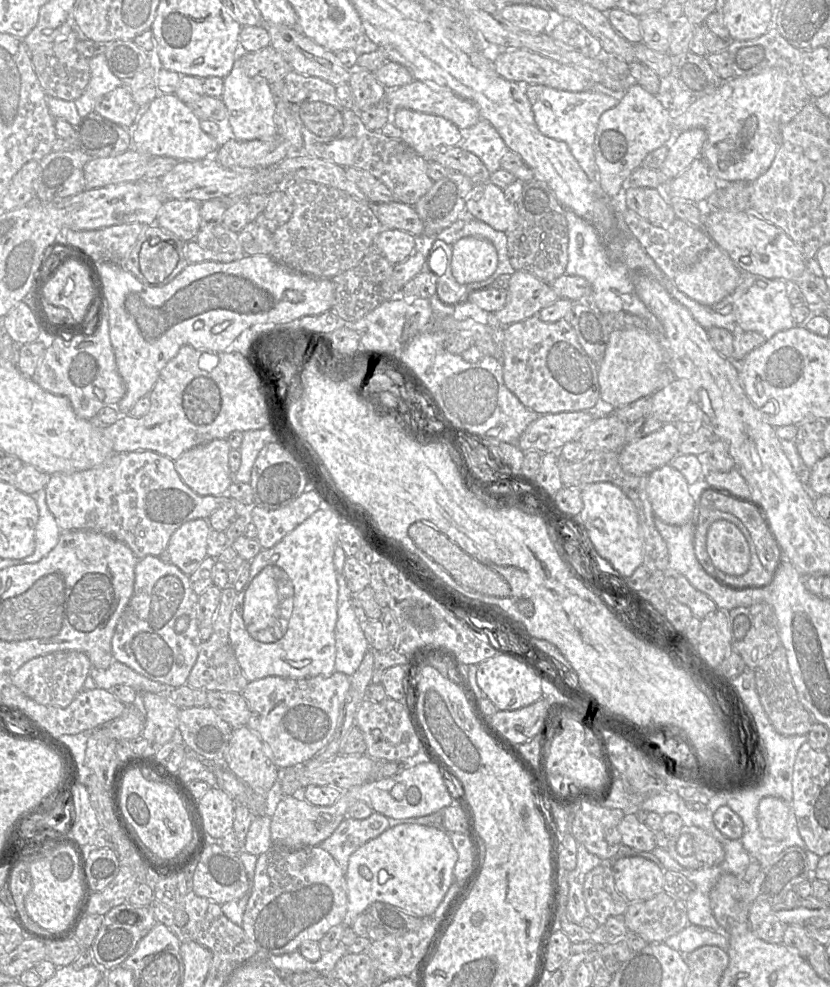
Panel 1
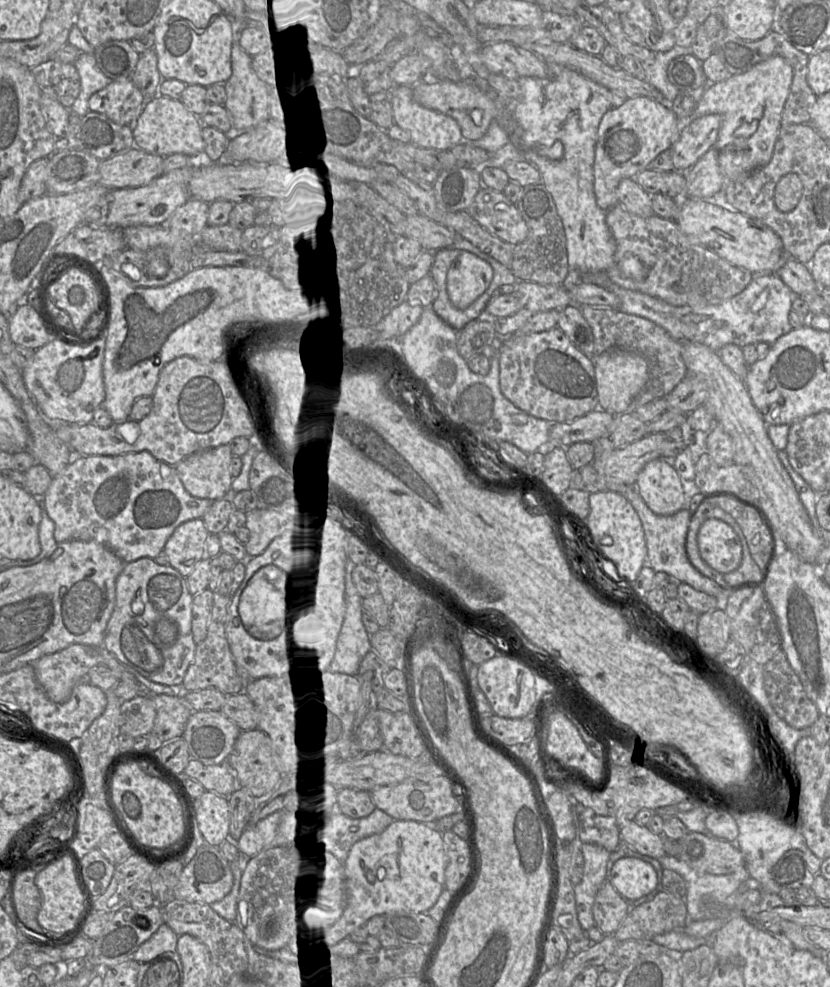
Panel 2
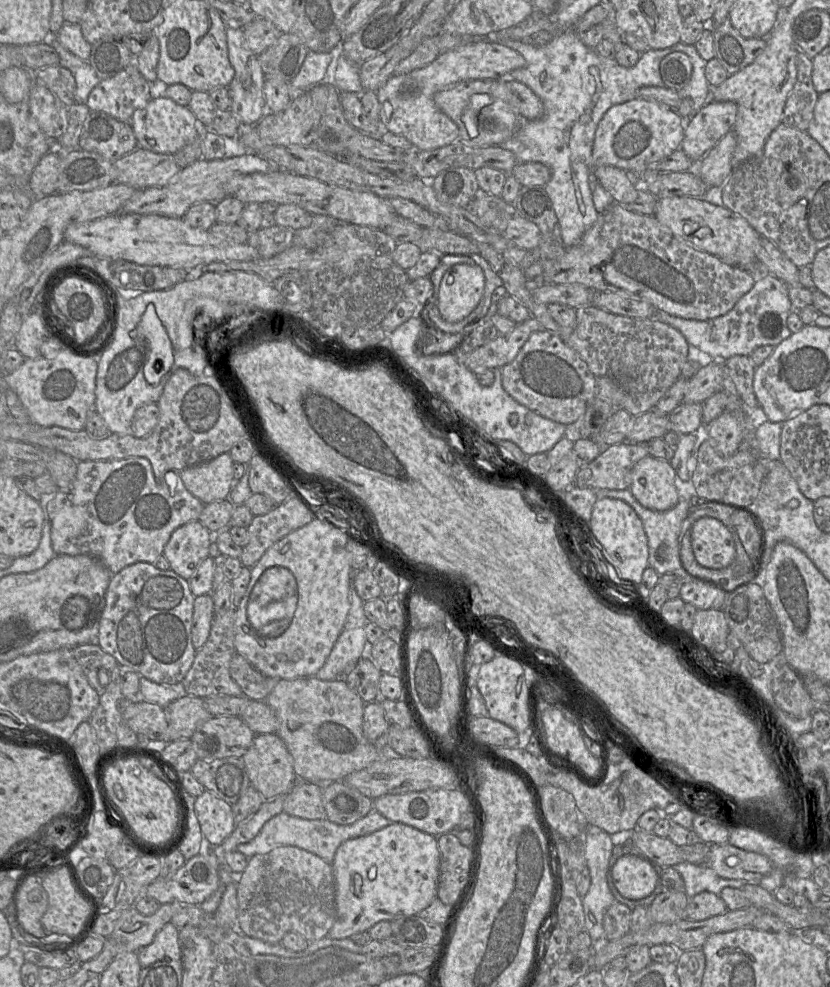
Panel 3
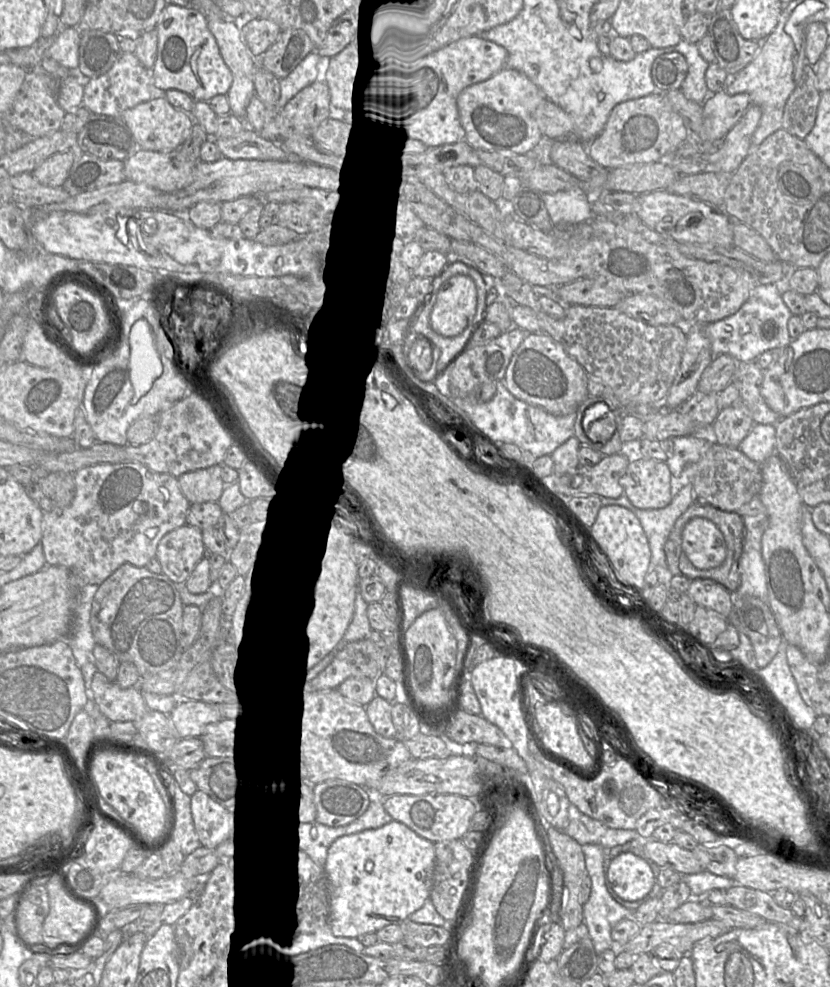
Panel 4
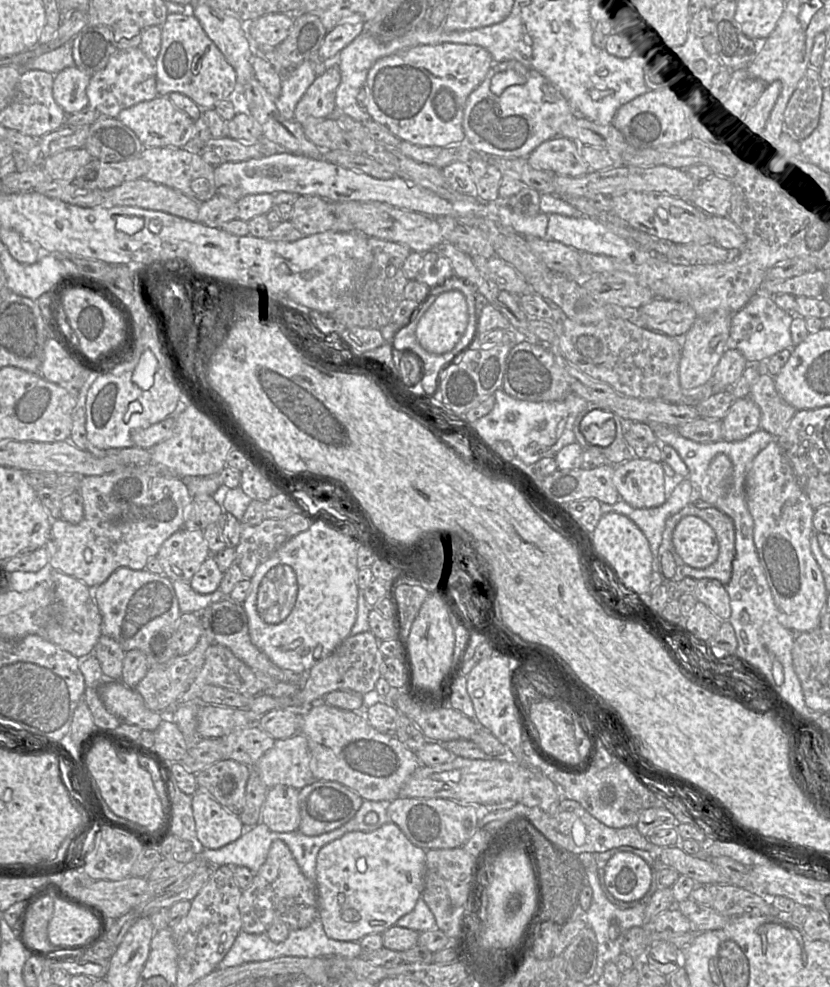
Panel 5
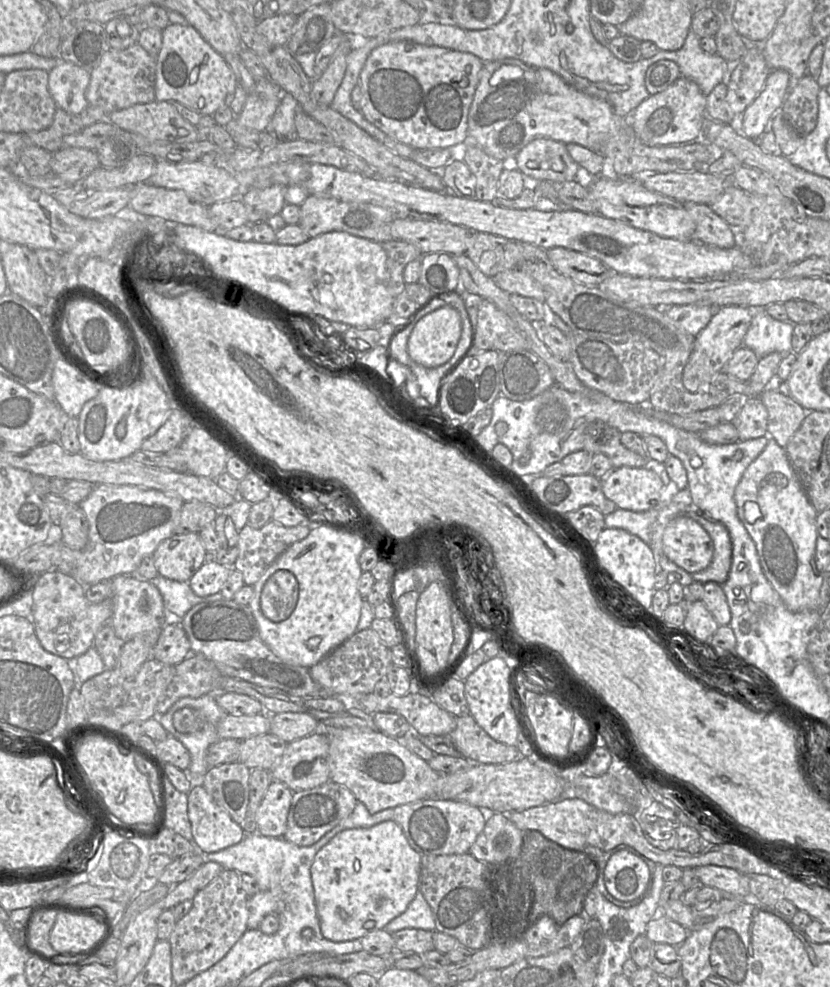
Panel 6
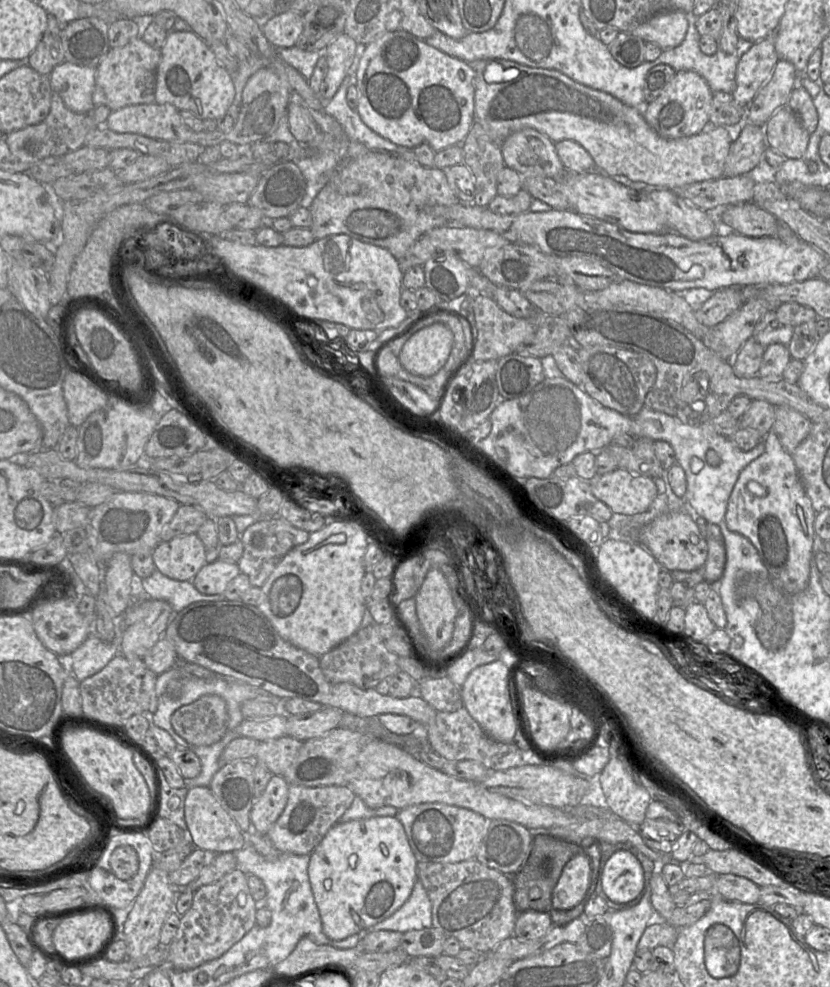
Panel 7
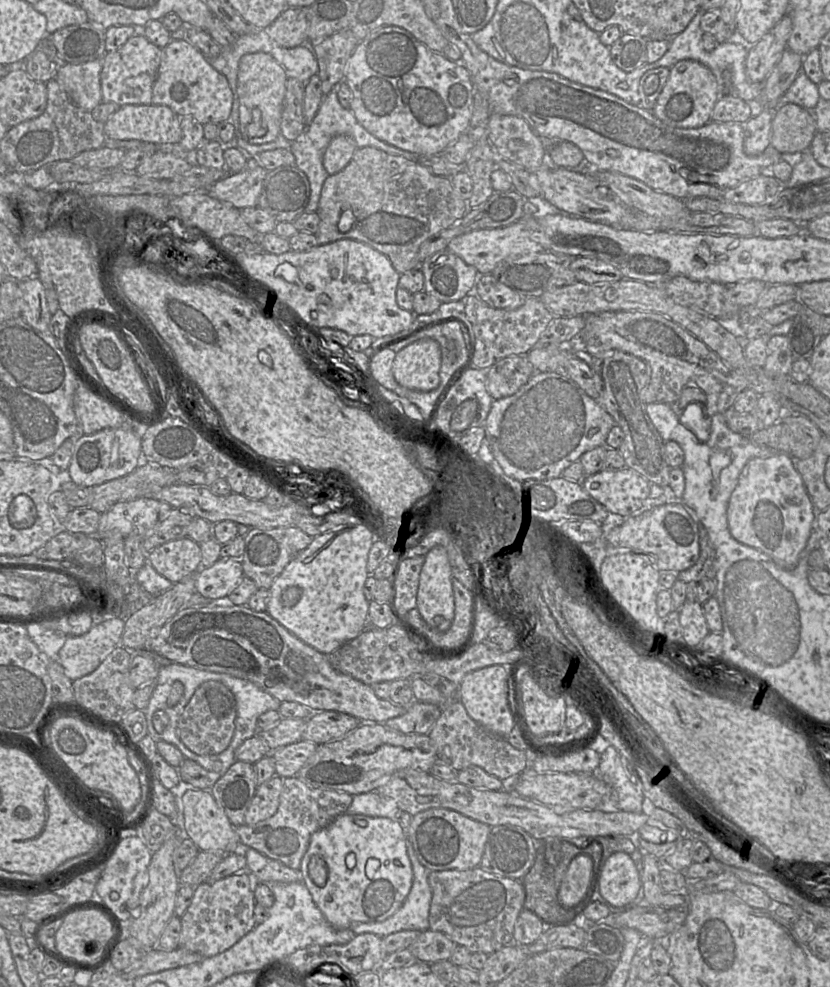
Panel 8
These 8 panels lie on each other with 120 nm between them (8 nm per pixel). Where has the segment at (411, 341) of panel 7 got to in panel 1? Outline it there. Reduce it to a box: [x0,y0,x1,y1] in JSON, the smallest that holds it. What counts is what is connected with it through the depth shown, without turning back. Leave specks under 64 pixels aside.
[451,237,498,284]

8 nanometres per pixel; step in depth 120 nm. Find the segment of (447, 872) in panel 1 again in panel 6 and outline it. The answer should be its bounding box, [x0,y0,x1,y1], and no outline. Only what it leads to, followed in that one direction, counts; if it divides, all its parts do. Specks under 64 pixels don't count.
[310,820,421,942]

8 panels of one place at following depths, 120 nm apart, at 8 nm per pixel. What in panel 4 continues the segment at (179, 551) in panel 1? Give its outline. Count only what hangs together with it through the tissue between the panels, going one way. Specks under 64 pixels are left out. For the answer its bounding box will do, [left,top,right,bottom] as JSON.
[156,524,210,584]

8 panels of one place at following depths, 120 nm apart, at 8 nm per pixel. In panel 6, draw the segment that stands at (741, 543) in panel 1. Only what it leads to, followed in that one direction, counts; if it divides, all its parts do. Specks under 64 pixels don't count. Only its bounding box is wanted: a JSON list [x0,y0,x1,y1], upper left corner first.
[664,515,714,573]

